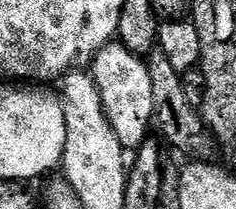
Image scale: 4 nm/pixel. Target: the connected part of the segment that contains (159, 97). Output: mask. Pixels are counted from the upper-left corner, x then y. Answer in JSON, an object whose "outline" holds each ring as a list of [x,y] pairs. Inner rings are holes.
{"outline":[[[159,47],[154,48],[145,58],[148,76],[152,79],[152,107],[154,116],[152,125],[155,130],[159,129],[161,140],[172,148],[187,153],[190,159],[198,163],[206,163],[216,148],[216,142],[210,135],[209,129],[202,122],[202,115],[199,110],[193,109],[184,96],[182,86],[182,74],[178,73],[175,67],[168,61],[168,56]]]}

